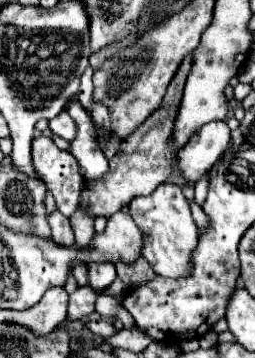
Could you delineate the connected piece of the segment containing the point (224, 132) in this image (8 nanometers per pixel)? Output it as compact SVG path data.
M210 121L190 137L178 153L178 167L188 181L198 181L220 159L230 143L230 129L224 121Z

